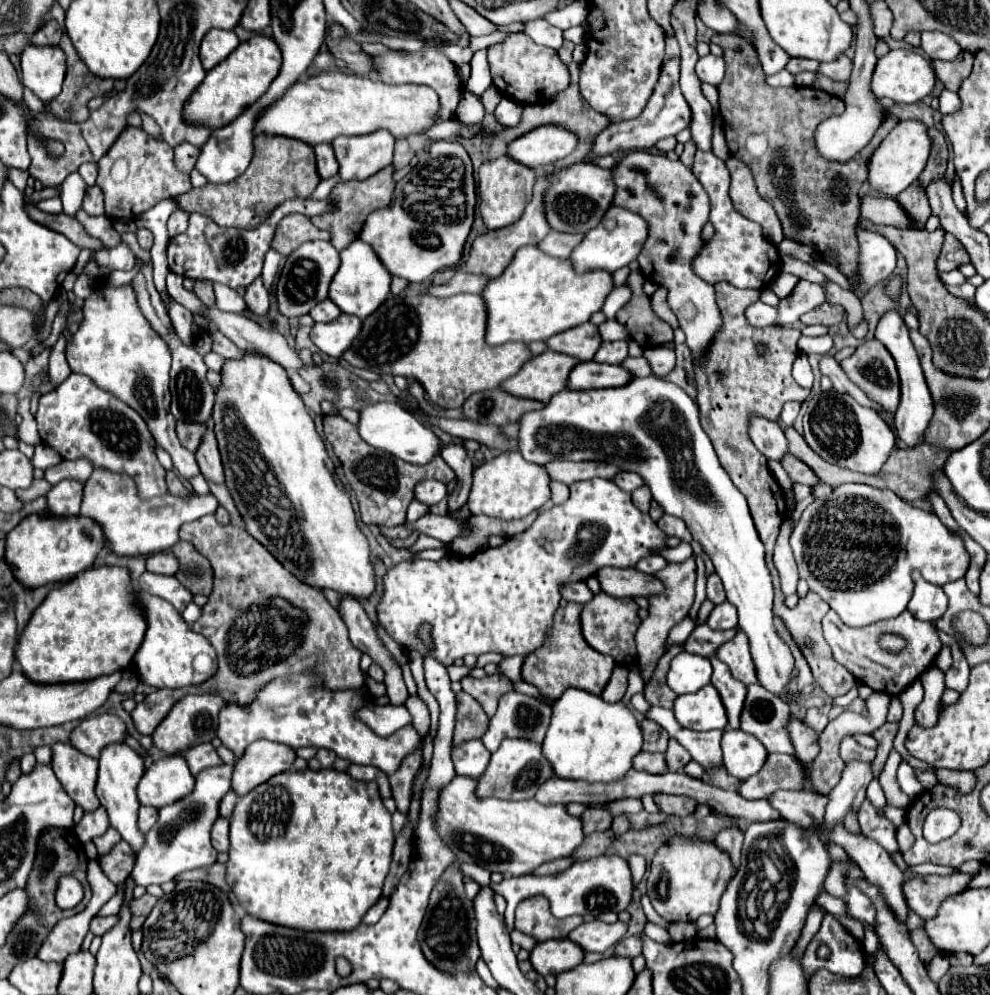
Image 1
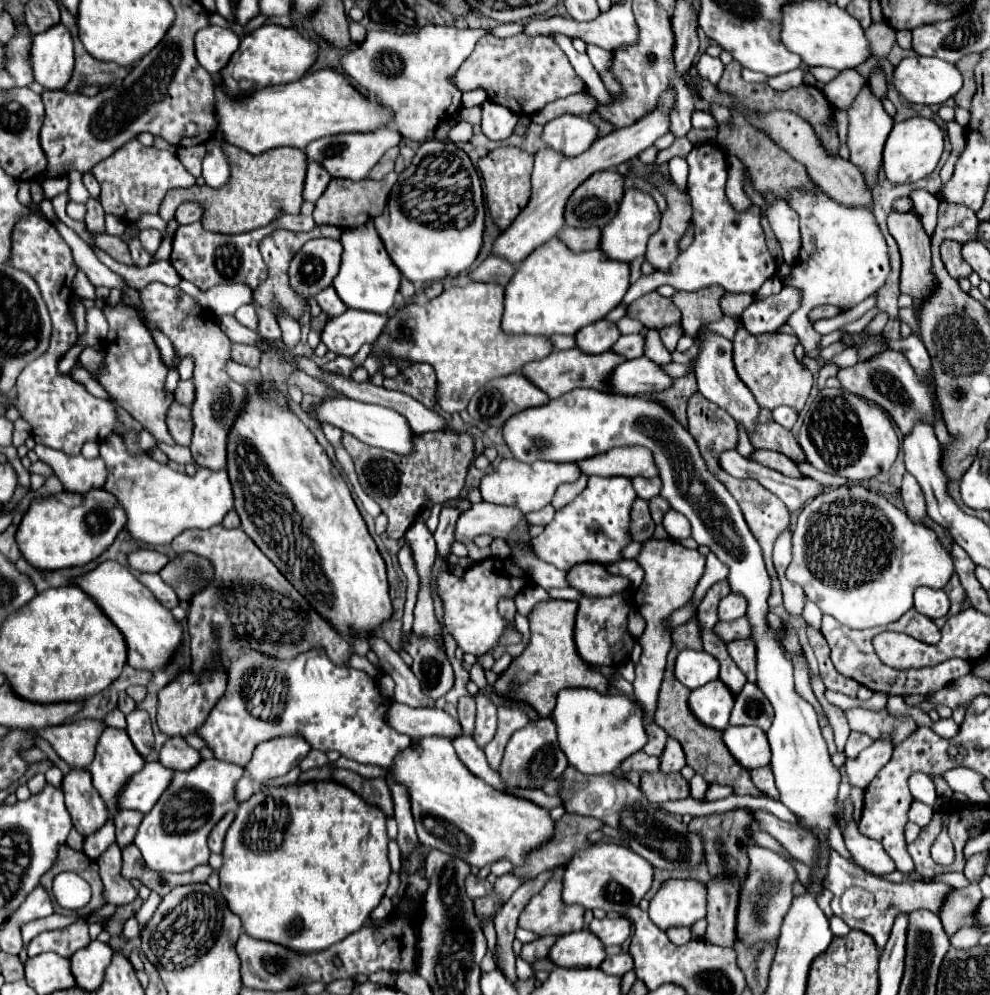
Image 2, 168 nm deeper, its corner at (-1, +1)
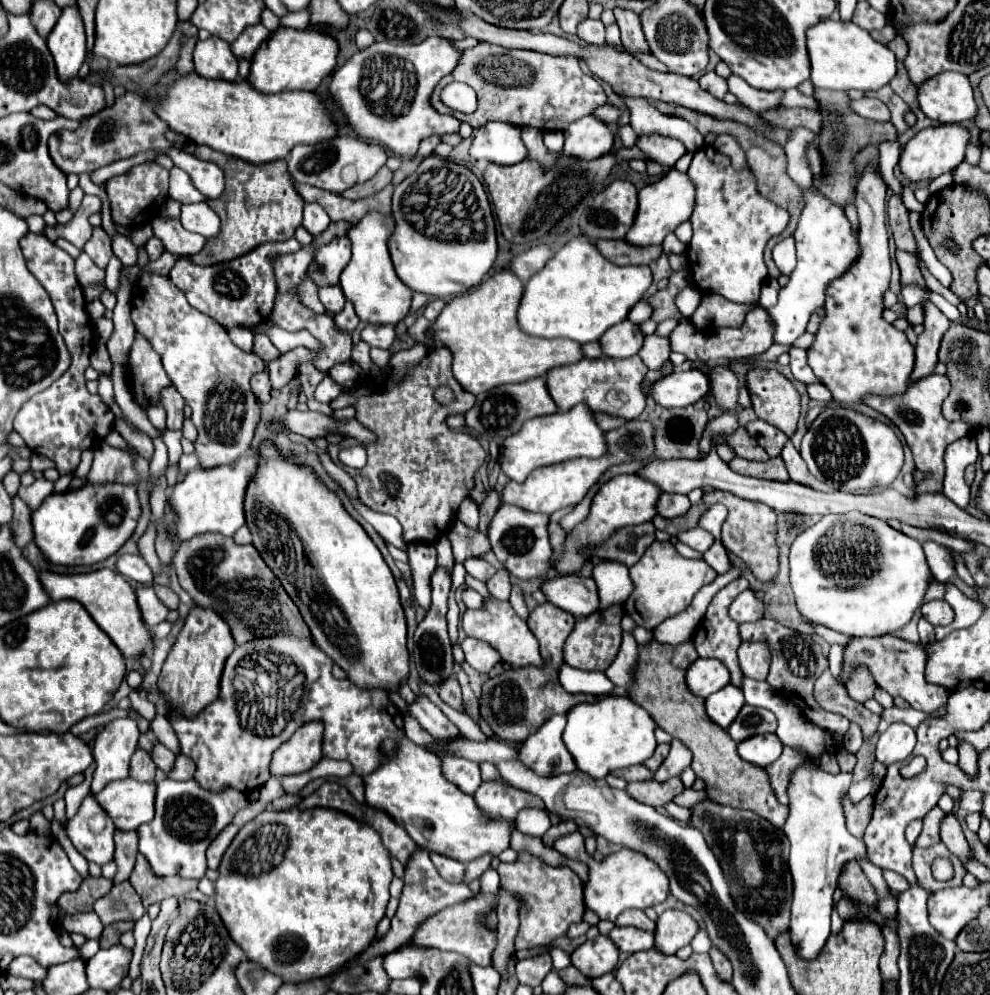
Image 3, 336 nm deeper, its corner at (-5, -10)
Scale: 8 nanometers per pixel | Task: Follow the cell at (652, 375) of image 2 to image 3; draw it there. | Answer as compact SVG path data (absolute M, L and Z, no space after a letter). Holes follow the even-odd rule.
M699 368L681 374L669 374L651 384L649 390L649 396L665 408L689 406L705 398L707 394L709 394L709 374Z

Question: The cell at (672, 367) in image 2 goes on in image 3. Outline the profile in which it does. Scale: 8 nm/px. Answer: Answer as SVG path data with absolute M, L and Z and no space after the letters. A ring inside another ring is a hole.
M769 278L765 280L761 288L761 294L759 297L759 306L763 304L763 308L771 308L775 302L777 302L777 294L779 294L780 285L777 284L775 278Z

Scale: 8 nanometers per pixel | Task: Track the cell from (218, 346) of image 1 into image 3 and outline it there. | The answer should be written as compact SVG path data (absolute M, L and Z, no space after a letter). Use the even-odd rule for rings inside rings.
M259 372L251 378L251 388L253 388L253 394L257 396L257 400L261 404L267 404L269 402L269 394L271 394L271 382L269 382L269 376L267 372Z

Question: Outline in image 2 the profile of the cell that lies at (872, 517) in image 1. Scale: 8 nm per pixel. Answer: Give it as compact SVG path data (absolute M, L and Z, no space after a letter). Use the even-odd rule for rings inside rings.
M835 487L835 489L829 489L827 493L815 497L809 505L803 507L803 511L799 513L799 519L797 519L797 527L793 529L793 561L787 567L787 579L791 583L801 585L805 595L823 613L833 615L839 623L843 623L843 625L847 625L851 629L869 629L869 627L887 625L887 623L897 621L905 611L909 611L913 607L913 591L915 591L915 587L927 585L927 587L933 587L933 589L943 589L953 573L955 573L953 559L951 559L949 551L941 545L937 533L931 527L925 527L923 523L913 523L905 511L901 511L899 507L889 503L883 495L877 495L877 493L873 493L873 491L865 489L865 487Z

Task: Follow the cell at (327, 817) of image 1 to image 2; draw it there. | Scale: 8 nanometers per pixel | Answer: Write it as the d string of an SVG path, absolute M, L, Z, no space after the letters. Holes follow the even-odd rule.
M333 779L327 781L305 781L305 783L293 783L293 785L263 785L257 793L253 793L251 799L241 803L235 811L235 821L231 823L227 837L225 837L225 849L223 849L223 865L219 869L221 879L221 893L231 907L233 913L237 913L243 921L243 929L257 939L275 941L279 945L285 945L299 953L315 953L323 951L347 937L349 933L355 933L363 927L363 923L369 919L371 911L379 905L387 881L391 875L391 865L387 857L387 829L385 829L385 817L375 809L373 805L367 805L357 793L351 793L351 789L345 789L345 785L339 785Z

